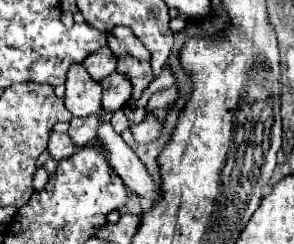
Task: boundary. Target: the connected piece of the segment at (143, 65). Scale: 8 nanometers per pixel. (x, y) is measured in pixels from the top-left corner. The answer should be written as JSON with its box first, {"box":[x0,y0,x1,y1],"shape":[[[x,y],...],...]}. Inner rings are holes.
{"box":[108,29,154,99],"shape":[[[130,29],[122,37],[110,33],[108,47],[116,57],[116,71],[122,73],[132,85],[132,99],[138,99],[154,79],[148,49],[142,45],[142,41],[138,41],[138,37],[134,37]]]}

